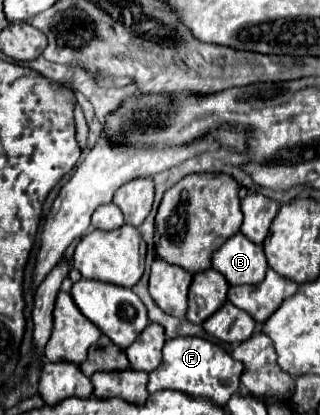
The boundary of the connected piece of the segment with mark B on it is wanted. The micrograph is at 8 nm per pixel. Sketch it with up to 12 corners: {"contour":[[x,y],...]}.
{"contour":[[240,232],[214,252],[212,268],[230,286],[258,284],[262,246]]}

